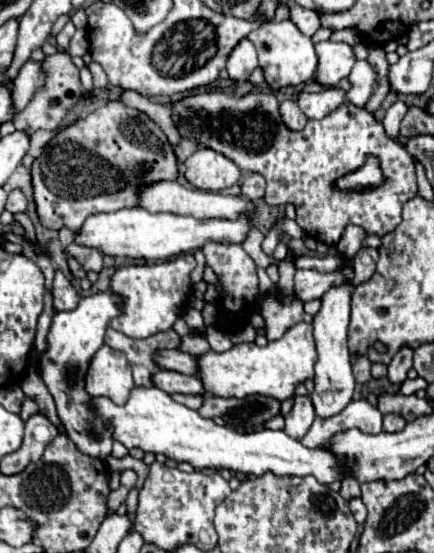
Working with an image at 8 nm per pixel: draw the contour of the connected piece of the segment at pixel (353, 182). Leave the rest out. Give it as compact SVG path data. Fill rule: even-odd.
M367 157L365 169L359 169L357 173L349 173L349 177L343 177L339 181L341 189L367 189L373 185L379 185L383 181L381 169L377 165L375 157Z

